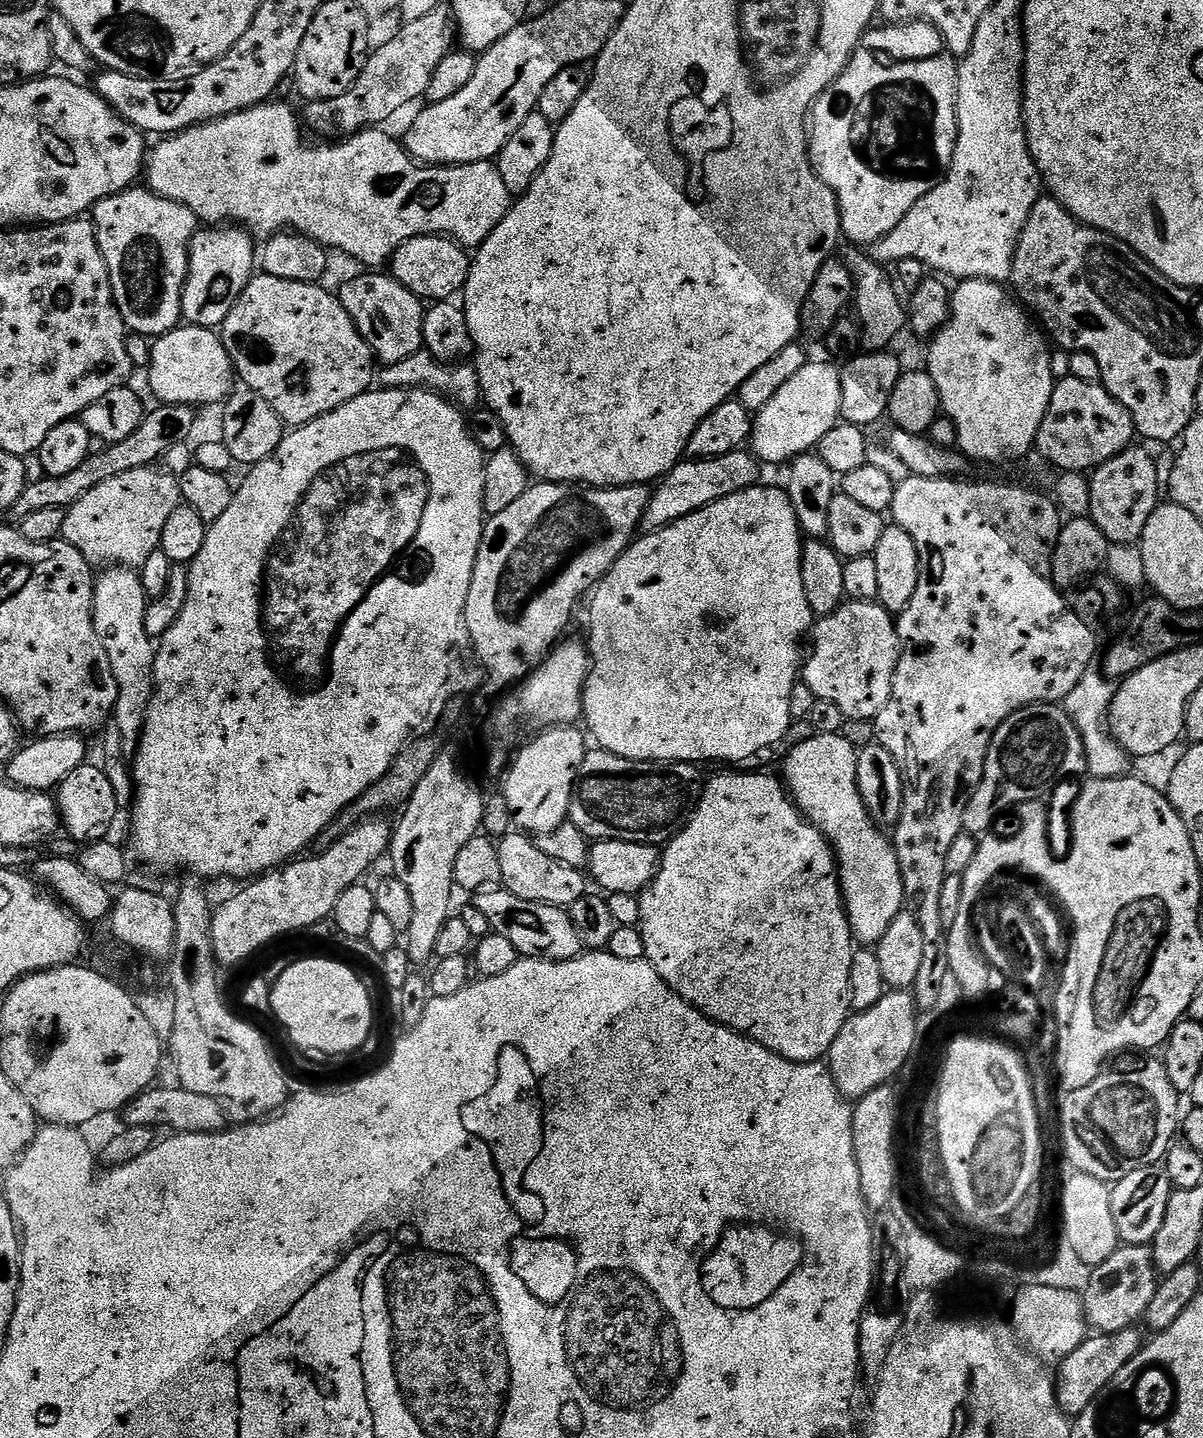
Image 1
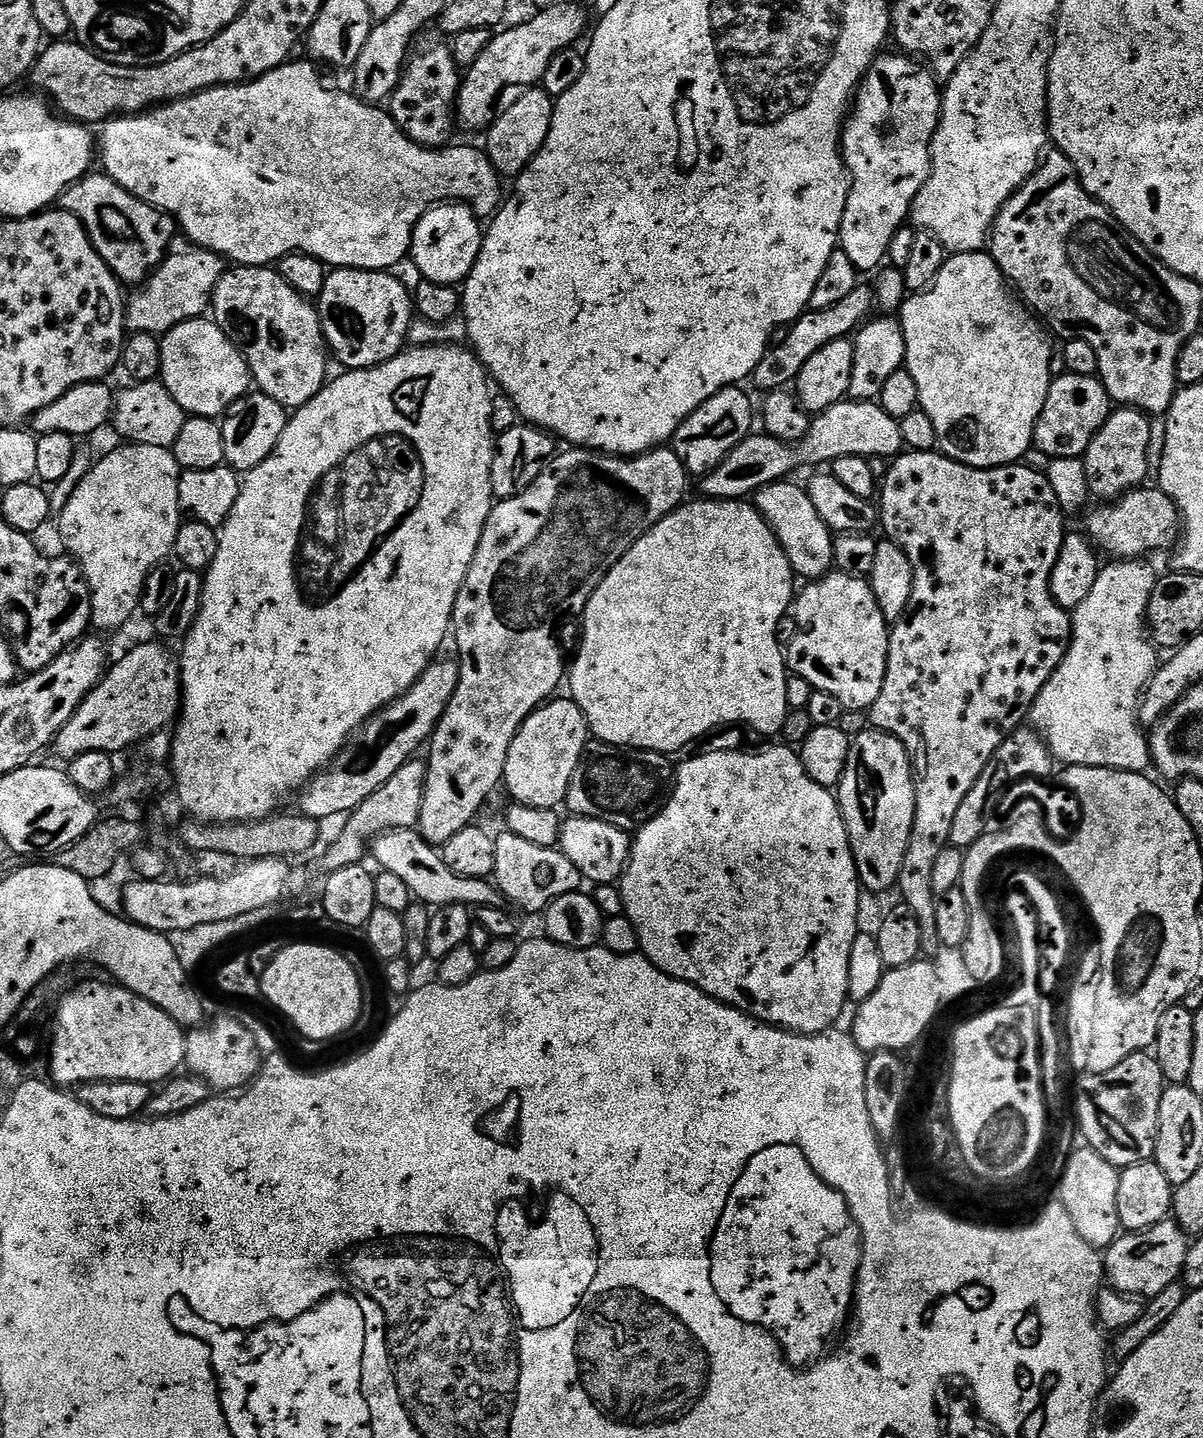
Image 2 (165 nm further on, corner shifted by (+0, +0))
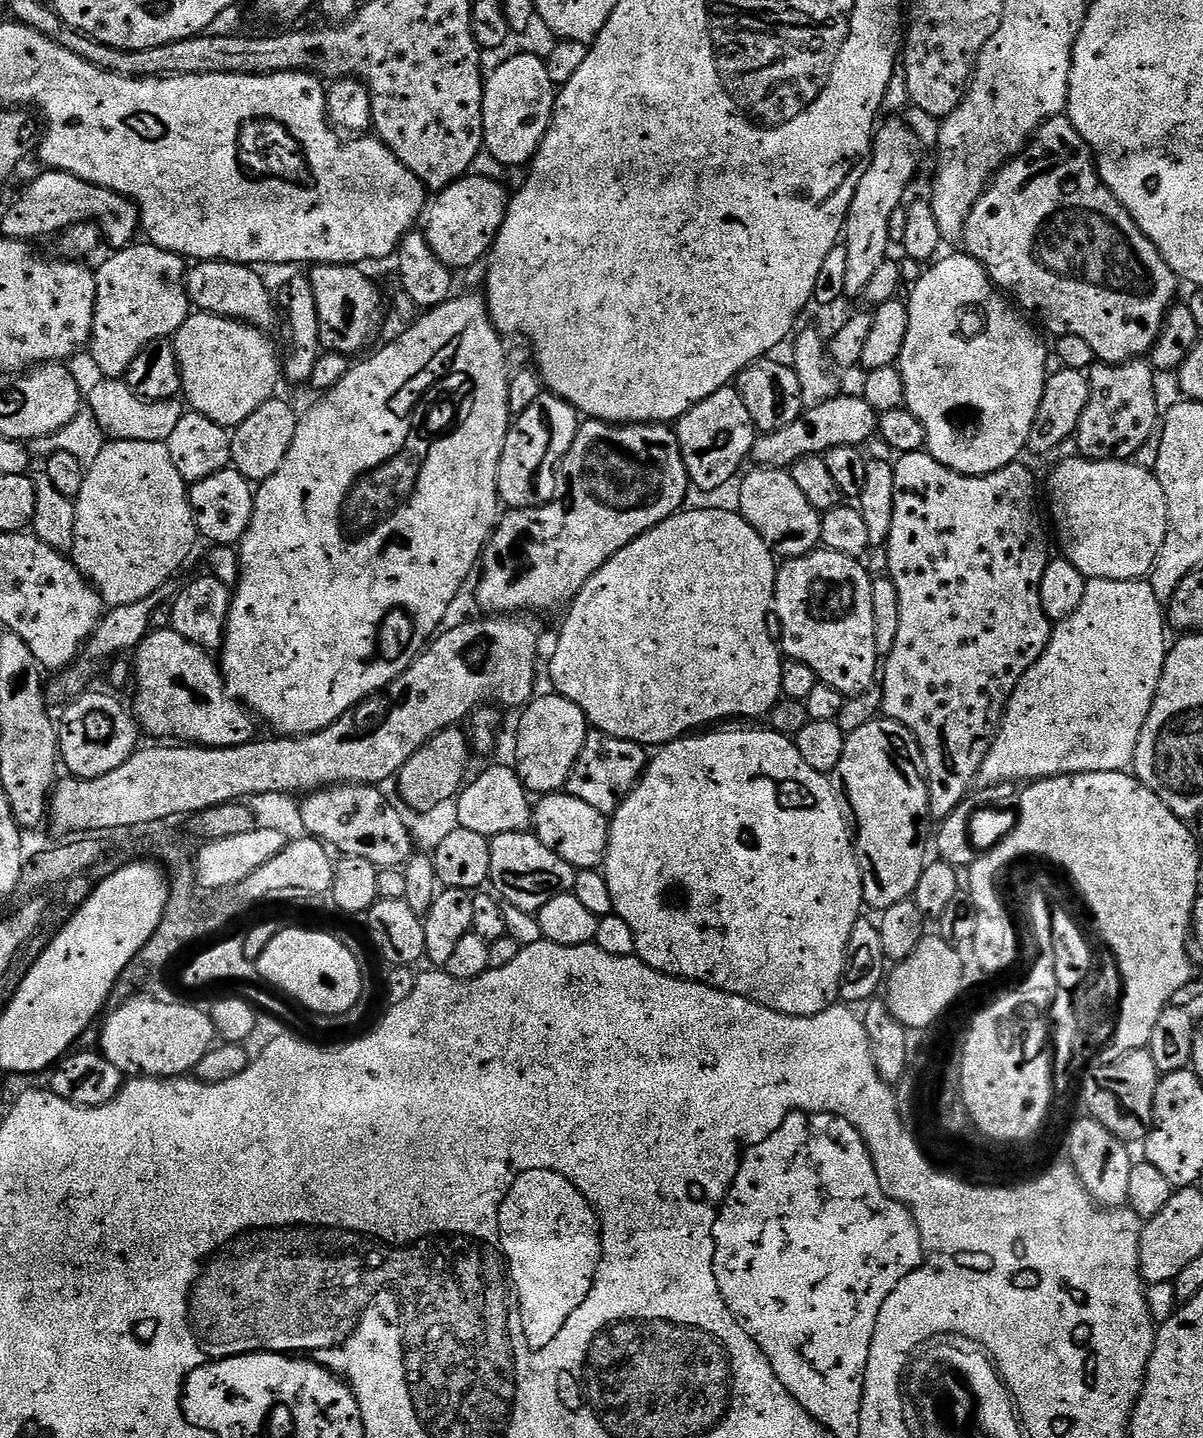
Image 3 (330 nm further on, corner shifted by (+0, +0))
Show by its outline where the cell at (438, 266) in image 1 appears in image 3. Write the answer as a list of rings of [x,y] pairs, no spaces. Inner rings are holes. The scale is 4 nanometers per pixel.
[[[469,174],[455,180],[449,188],[435,193],[434,199],[436,201],[433,204],[431,201],[426,212],[426,239],[430,250],[434,250],[437,258],[453,270],[468,268],[479,260],[481,263],[491,252],[496,235],[500,233],[504,216],[508,212],[510,192],[488,176]]]

